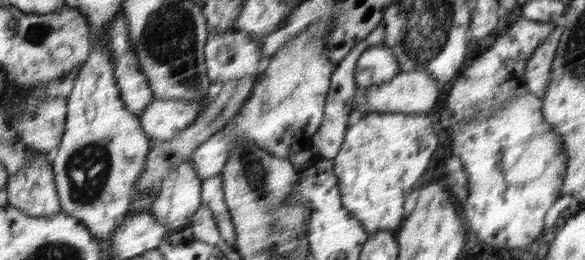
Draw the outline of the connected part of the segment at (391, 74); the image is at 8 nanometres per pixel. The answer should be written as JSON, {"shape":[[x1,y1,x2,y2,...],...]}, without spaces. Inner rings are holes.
{"shape":[[374,46,363,52,354,69,354,82,358,87,381,85,391,81,401,71,398,58,387,46]]}

